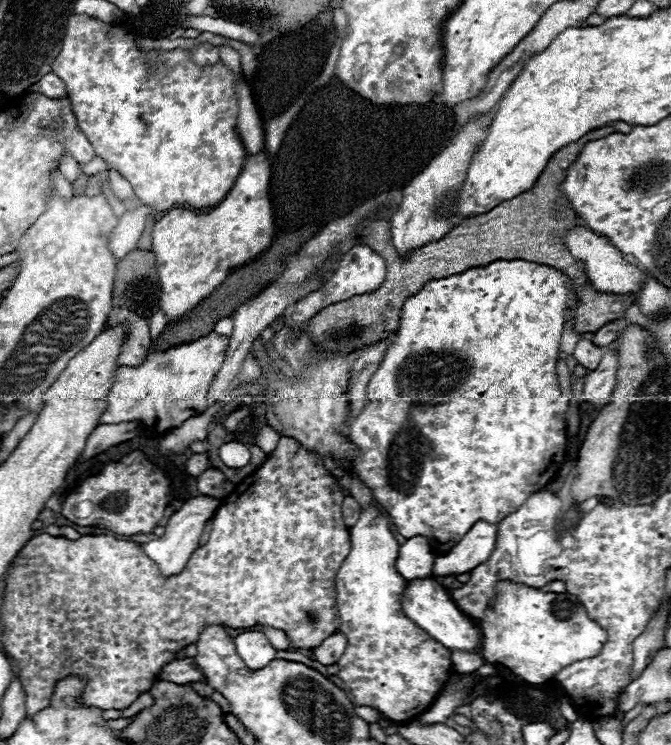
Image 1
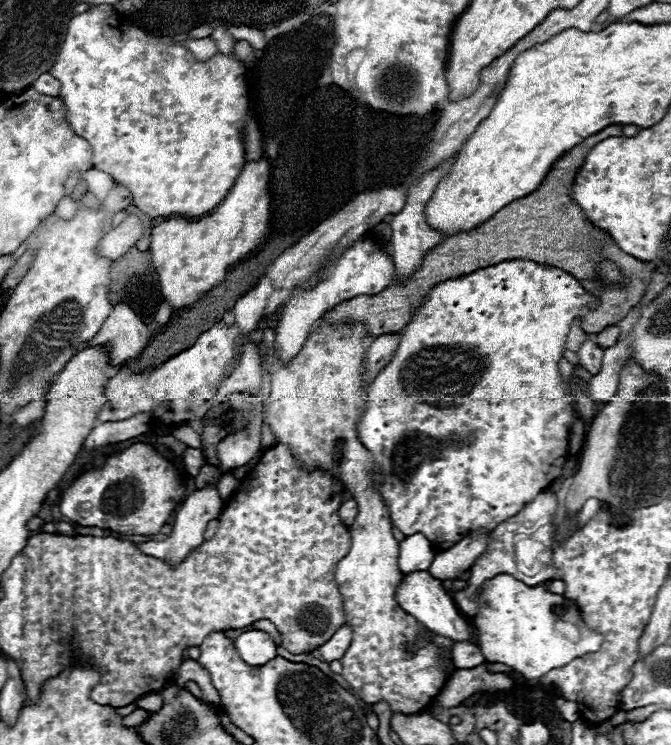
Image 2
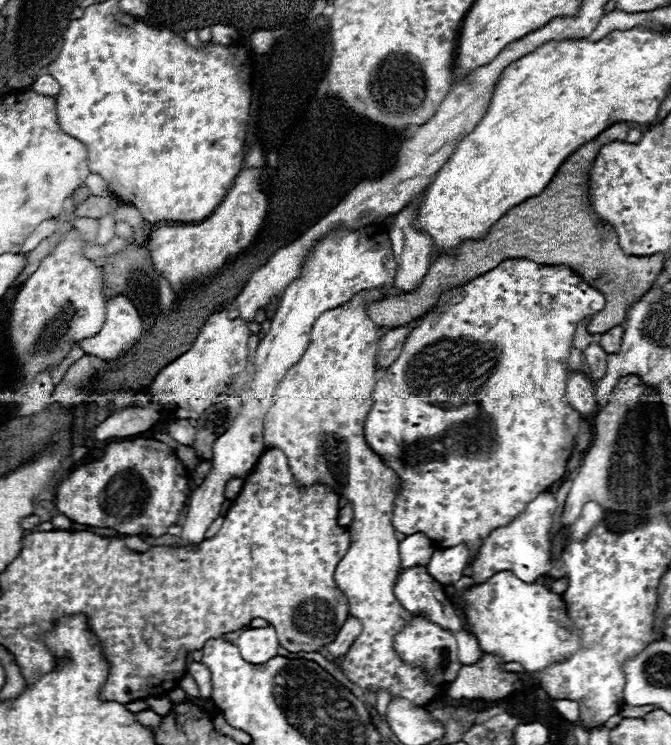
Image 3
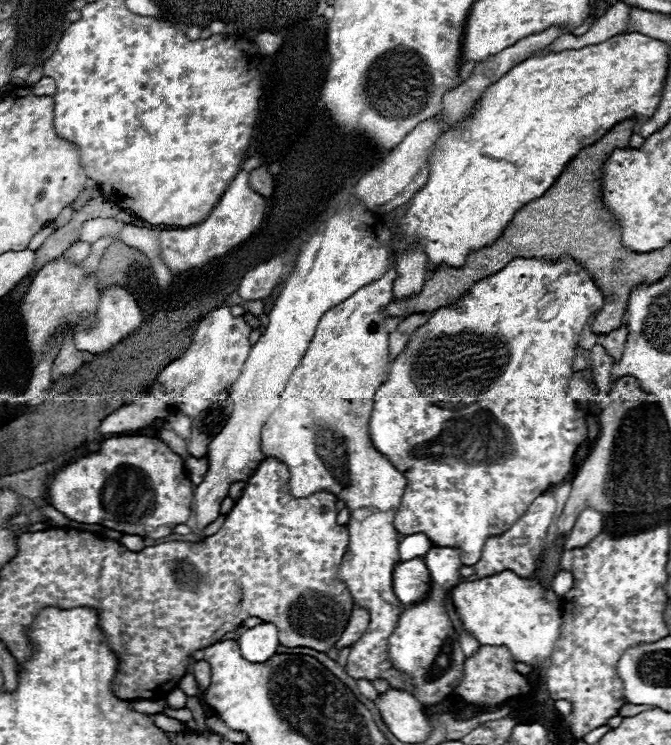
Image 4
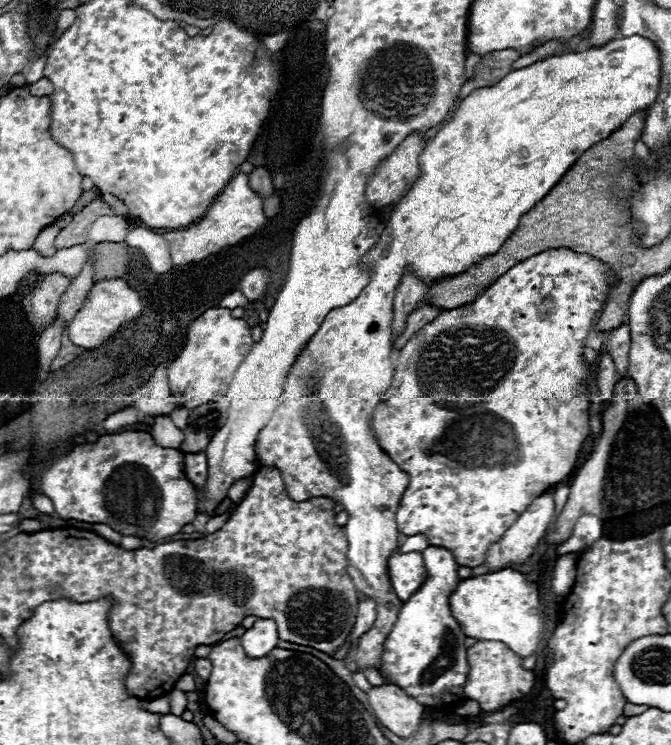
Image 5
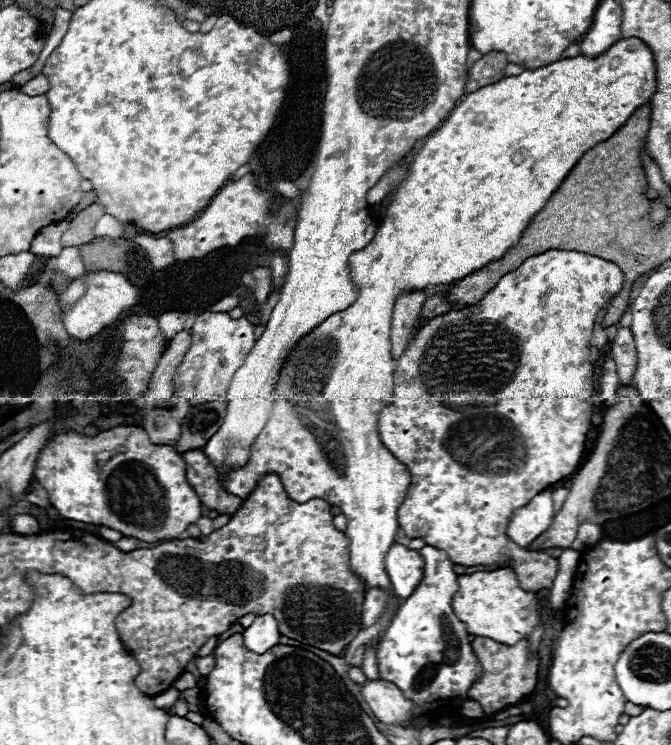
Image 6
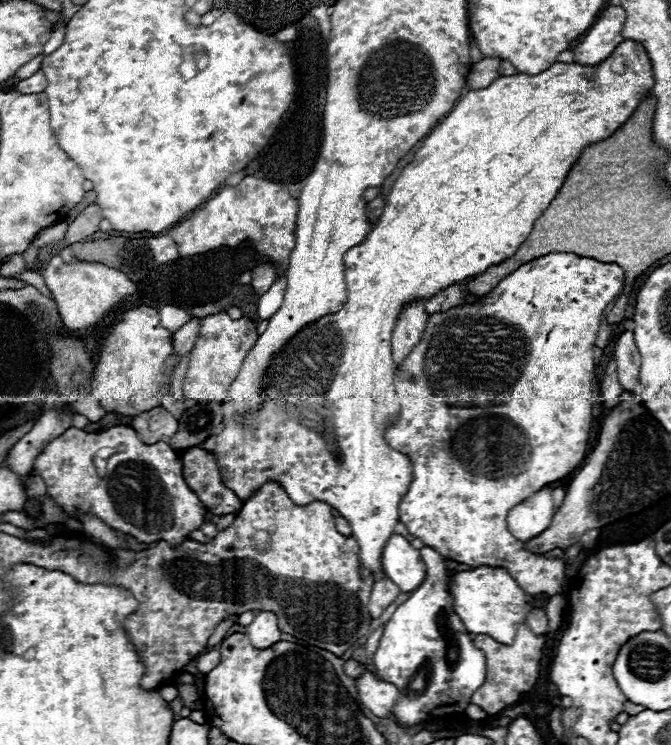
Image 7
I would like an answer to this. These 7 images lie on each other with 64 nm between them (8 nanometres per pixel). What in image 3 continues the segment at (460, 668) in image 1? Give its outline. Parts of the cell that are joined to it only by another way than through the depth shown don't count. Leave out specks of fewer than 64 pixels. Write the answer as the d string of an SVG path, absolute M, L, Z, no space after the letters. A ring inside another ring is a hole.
M456 632L456 640L458 640L458 660L462 662L462 666L470 666L480 660L482 650L478 646L478 640L472 634Z

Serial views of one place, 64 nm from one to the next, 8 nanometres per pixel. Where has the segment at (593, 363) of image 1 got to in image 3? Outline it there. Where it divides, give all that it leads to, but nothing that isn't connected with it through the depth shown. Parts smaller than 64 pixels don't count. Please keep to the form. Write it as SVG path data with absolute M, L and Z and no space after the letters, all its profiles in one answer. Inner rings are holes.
M588 344L588 348L582 350L582 354L584 354L584 360L590 368L590 376L594 380L600 380L606 372L606 356L608 354L604 352L604 348L600 344Z

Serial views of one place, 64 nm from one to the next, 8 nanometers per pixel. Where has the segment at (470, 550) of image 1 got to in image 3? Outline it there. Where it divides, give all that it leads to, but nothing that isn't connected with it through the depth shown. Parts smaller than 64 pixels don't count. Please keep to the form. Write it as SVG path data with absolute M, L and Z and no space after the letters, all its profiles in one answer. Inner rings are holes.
M462 542L462 544L452 546L452 548L434 550L426 570L430 572L430 576L434 580L448 586L448 584L454 584L462 578L462 570L466 566L470 566L470 562L472 562L470 546L466 546L466 542Z

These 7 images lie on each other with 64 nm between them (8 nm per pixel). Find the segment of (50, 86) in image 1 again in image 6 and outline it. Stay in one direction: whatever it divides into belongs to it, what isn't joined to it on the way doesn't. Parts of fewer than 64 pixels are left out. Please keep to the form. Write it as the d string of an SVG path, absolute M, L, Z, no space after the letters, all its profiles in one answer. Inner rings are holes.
M40 74L40 76L32 78L32 80L28 80L26 84L22 84L20 90L24 94L28 94L28 96L40 96L40 94L46 94L50 90L50 84L48 84L48 78L44 74Z

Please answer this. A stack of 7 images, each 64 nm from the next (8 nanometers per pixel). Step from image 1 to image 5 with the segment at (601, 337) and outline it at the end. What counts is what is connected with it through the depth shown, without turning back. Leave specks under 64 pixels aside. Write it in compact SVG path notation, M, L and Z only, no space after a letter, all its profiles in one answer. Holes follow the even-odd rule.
M624 324L616 330L610 332L610 336L604 342L604 348L608 350L608 354L612 356L616 370L620 374L626 374L626 366L628 366L628 350L630 350L630 328Z

